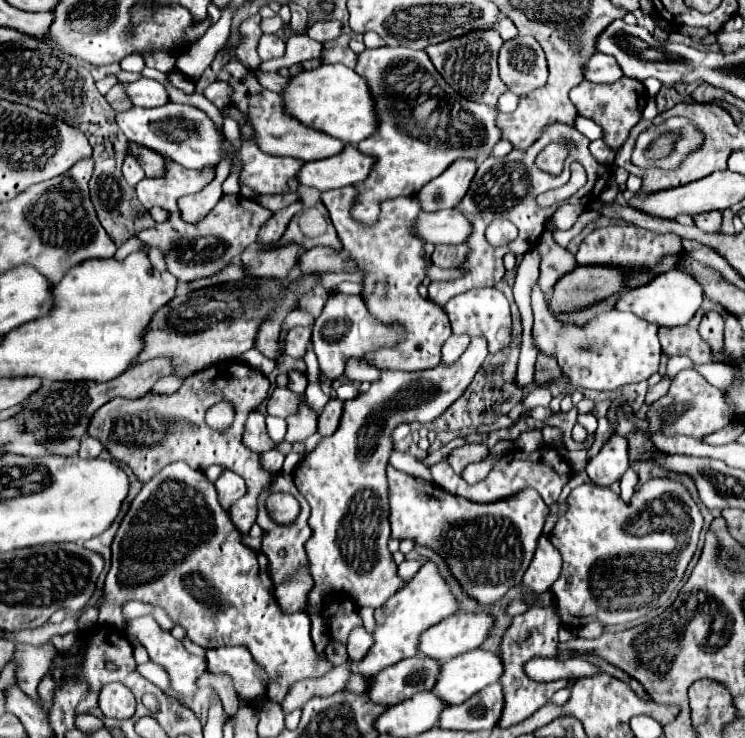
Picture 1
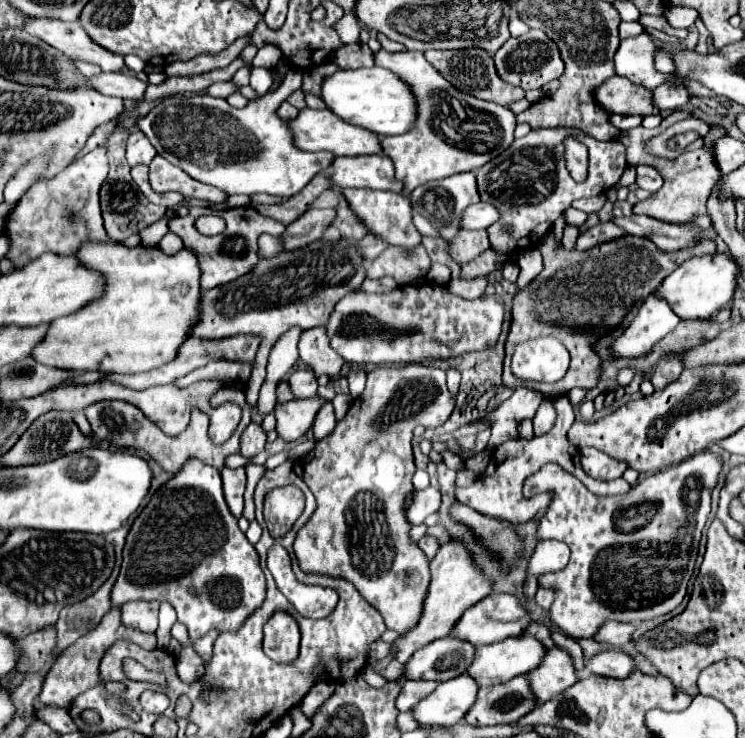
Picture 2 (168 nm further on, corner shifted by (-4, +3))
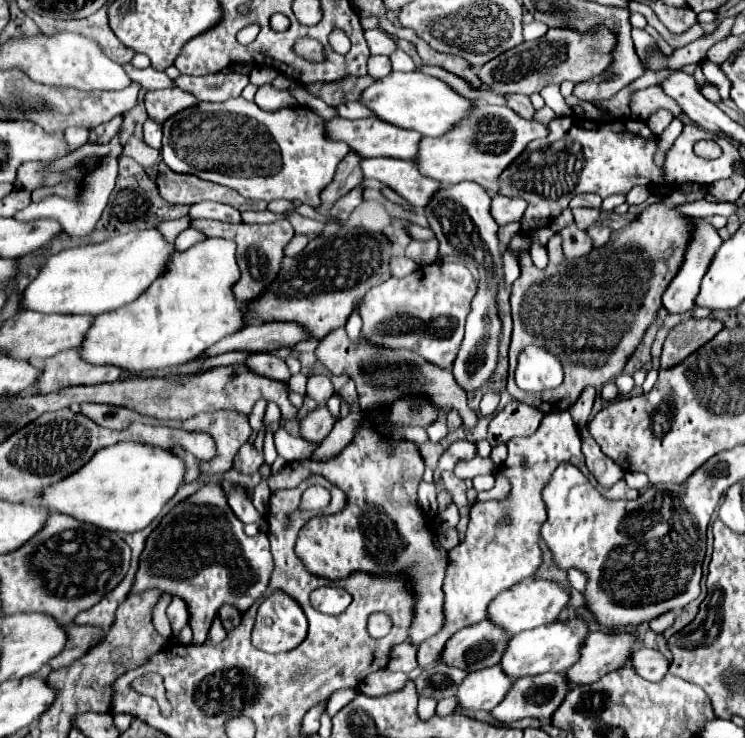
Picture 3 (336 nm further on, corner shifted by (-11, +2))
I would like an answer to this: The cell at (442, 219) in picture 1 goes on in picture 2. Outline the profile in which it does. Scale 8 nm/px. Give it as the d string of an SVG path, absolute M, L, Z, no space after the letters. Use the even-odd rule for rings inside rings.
M471 204L461 214L461 230L483 230L499 218L499 212L491 204Z

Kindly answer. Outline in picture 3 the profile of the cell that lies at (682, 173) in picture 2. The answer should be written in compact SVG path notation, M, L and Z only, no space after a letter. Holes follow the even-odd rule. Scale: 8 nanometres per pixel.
M684 185L684 189L672 189L670 197L650 205L639 215L634 223L624 227L620 233L612 233L610 241L600 247L592 249L590 257L580 257L576 261L568 261L560 249L560 237L554 235L548 243L548 267L536 269L530 257L520 257L522 263L522 275L512 285L512 319L514 319L514 331L512 331L512 343L510 343L510 371L508 371L508 393L522 403L534 405L542 413L556 413L556 411L568 411L580 393L592 385L602 387L604 383L618 377L630 359L630 355L636 351L638 343L642 341L646 329L654 323L656 313L662 309L662 293L668 287L668 281L672 281L676 267L684 259L684 245L688 243L688 233L692 225L688 225L688 219L674 211L676 205L686 201L704 199L708 189L700 189L700 185ZM528 345L546 347L554 355L560 357L564 367L564 383L550 391L550 393L536 393L526 395L520 393L514 385L514 367L520 351Z

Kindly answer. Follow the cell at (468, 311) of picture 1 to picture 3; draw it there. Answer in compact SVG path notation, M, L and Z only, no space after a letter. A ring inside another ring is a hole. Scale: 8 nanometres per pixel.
M440 261L420 265L414 273L402 279L390 277L364 295L360 305L360 317L364 321L362 337L376 341L376 345L390 345L392 349L416 349L428 361L450 367L464 339L464 321L474 293L476 283L462 263Z

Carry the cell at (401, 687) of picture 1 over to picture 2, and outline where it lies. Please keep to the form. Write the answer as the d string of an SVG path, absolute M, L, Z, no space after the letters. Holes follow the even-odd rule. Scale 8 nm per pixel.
M439 638L419 648L403 668L405 680L437 680L445 682L465 672L473 660L473 644L453 638Z

